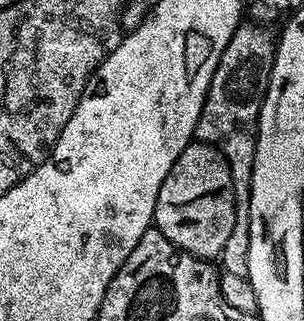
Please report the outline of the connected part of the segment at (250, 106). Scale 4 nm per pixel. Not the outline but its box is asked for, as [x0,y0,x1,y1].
[195,23,277,276]

